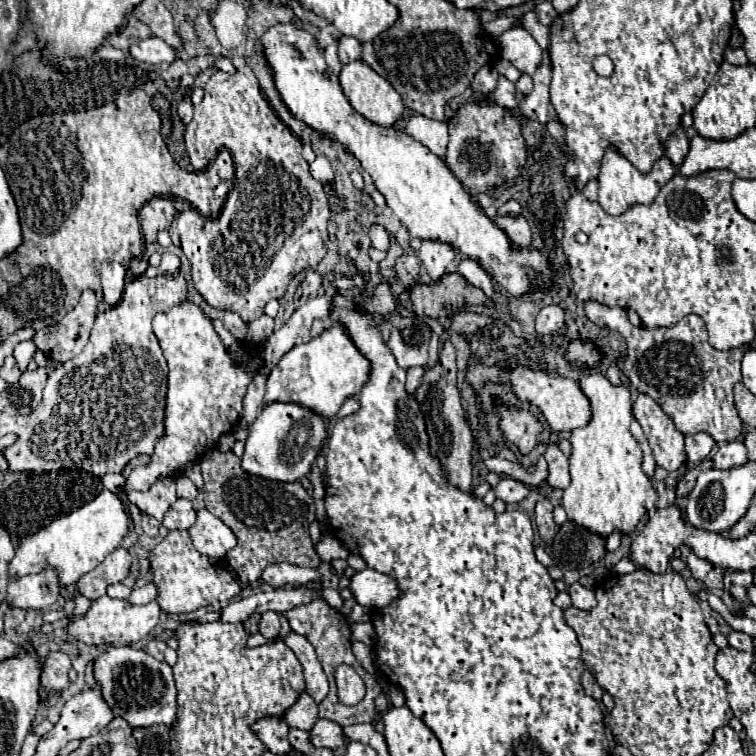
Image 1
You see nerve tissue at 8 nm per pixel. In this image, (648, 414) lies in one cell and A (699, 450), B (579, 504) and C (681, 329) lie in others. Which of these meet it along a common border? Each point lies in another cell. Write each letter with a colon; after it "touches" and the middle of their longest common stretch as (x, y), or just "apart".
A: touches (685, 451)
B: touches (631, 411)
C: touches (664, 412)

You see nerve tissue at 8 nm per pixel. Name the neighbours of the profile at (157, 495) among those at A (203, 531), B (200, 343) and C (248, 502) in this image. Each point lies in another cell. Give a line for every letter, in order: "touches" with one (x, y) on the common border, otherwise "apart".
A: apart
B: touches (151, 485)
C: apart

